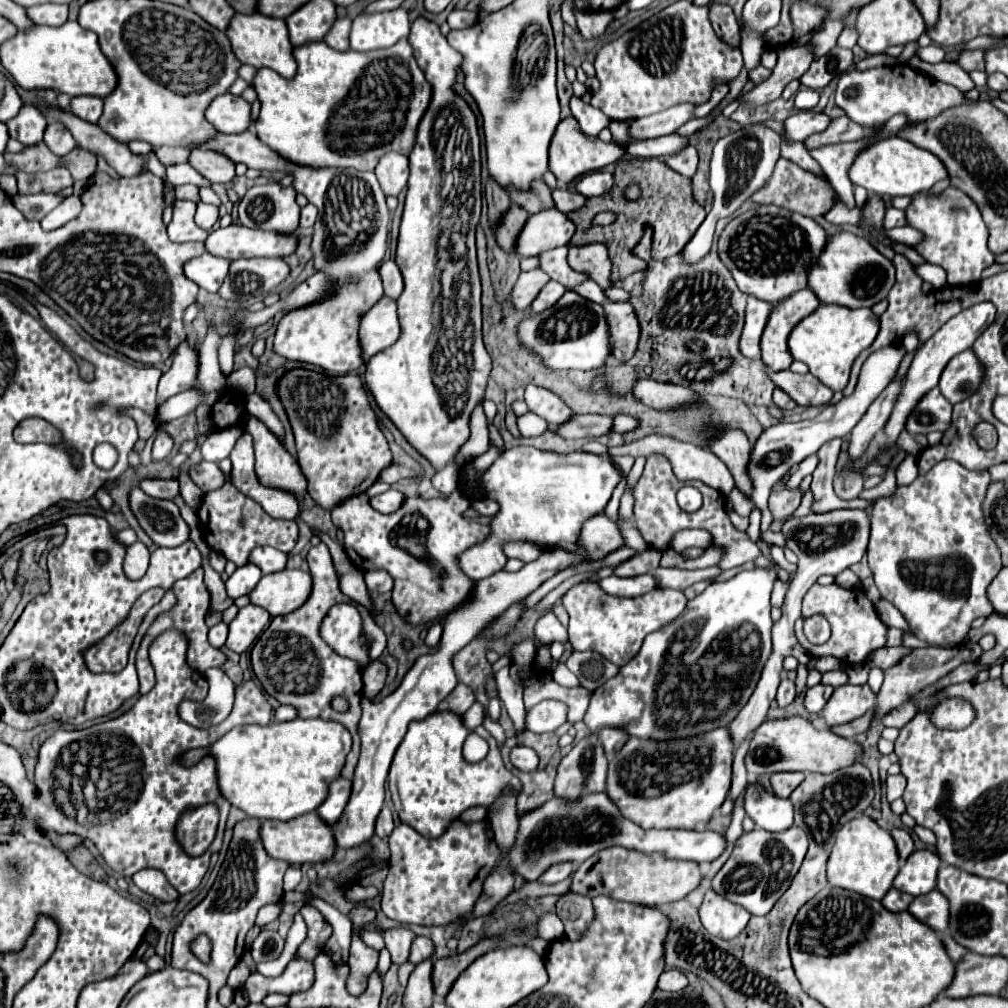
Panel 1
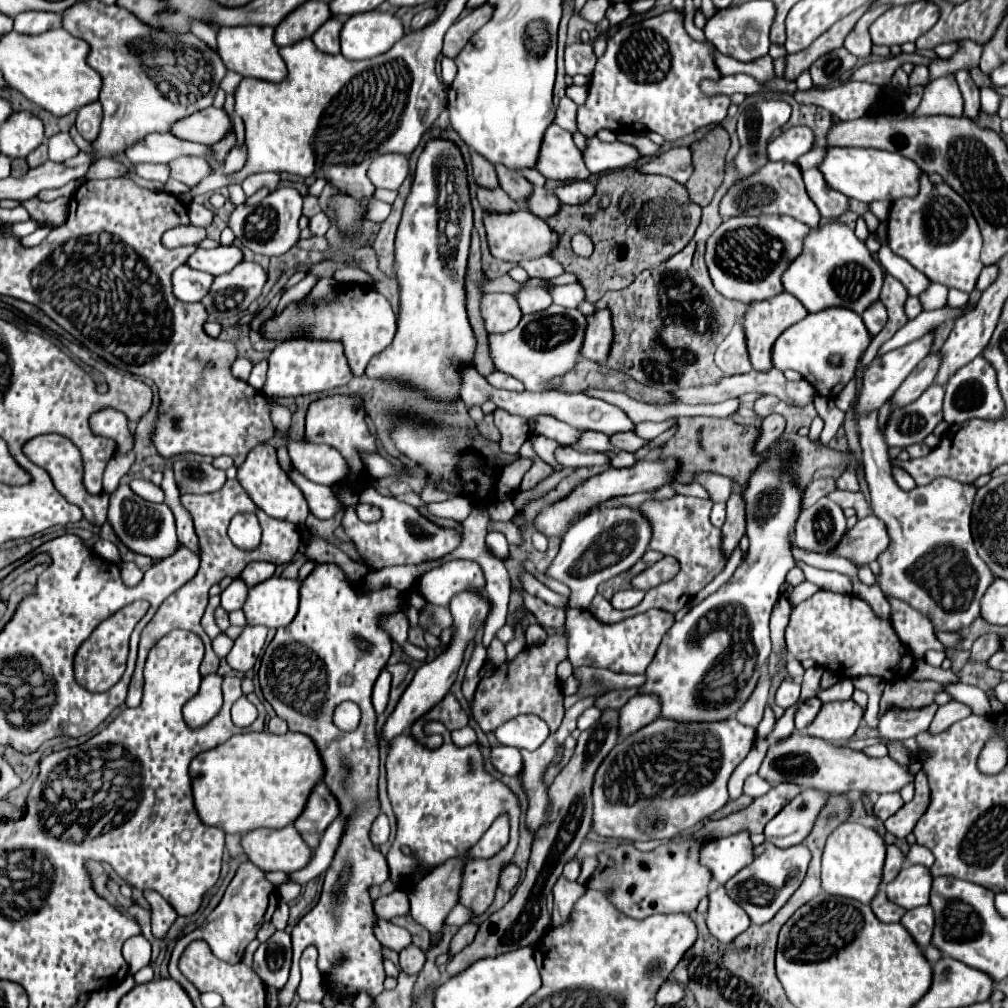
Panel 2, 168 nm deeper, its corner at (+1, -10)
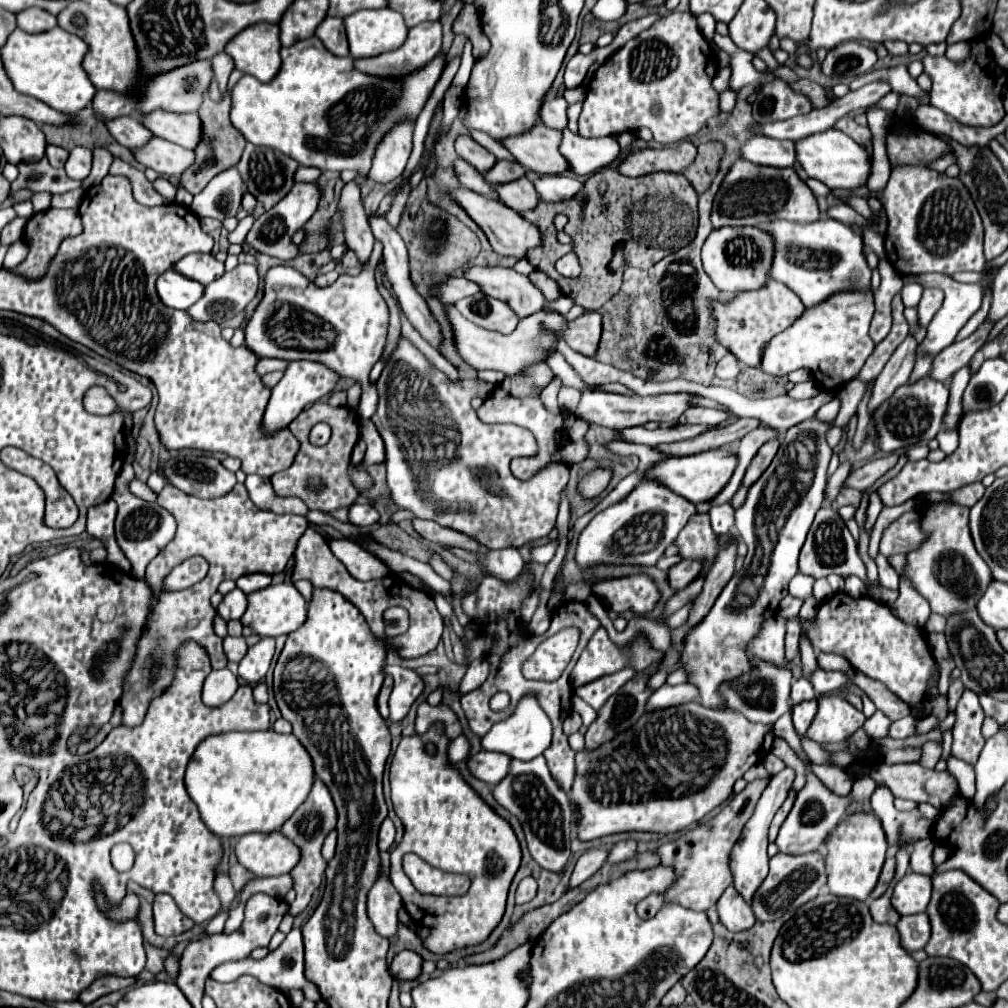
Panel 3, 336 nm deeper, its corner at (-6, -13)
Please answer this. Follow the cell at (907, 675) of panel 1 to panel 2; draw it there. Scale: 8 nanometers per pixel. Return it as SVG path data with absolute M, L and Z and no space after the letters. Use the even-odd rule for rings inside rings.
M986 633L974 641L970 659L972 661L988 661L1000 649L1000 637L996 633Z

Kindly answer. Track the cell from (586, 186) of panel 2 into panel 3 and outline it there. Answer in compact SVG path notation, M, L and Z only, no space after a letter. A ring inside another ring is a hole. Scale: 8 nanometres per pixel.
M541 176L533 182L535 186L535 192L539 196L539 200L545 200L545 202L561 202L565 198L571 198L575 196L583 184L573 178L573 176Z

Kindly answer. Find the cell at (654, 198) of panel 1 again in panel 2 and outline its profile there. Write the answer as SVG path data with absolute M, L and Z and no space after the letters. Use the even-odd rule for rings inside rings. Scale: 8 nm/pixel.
M634 167L610 171L598 179L596 195L588 203L576 207L564 205L554 219L548 219L550 227L560 235L560 245L552 255L564 265L566 271L578 275L578 281L586 289L586 301L596 303L606 291L628 287L642 269L654 269L682 251L692 241L700 225L700 217L702 209L688 199L686 187L674 179L662 175L644 175ZM604 193L610 195L610 205L600 209L600 199ZM616 193L634 195L632 207L622 215L616 213ZM586 213L592 213L594 219L586 221ZM580 231L590 235L594 241L594 253L590 259L574 255L570 247L570 239Z

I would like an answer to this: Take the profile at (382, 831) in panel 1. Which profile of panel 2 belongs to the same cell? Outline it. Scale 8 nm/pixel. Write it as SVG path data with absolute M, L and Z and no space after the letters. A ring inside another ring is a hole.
M380 813L374 823L372 823L372 829L370 829L370 839L372 843L378 847L382 843L388 841L388 835L390 835L390 825L388 825L388 817L384 813Z

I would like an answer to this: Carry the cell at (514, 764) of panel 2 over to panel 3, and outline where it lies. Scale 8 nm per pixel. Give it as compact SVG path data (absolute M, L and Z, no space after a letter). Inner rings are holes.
M481 750L479 754L469 756L467 766L475 778L479 778L487 784L497 784L509 772L509 762L511 762L511 758L505 758L503 754L489 754L489 752Z

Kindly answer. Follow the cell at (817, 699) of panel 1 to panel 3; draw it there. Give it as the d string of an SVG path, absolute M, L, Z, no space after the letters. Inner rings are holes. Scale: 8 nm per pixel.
M807 700L807 702L801 702L801 704L793 706L791 718L793 718L793 726L795 726L795 730L797 730L799 736L803 736L805 730L809 728L809 722L813 720L813 712L815 710L817 710L815 700Z

